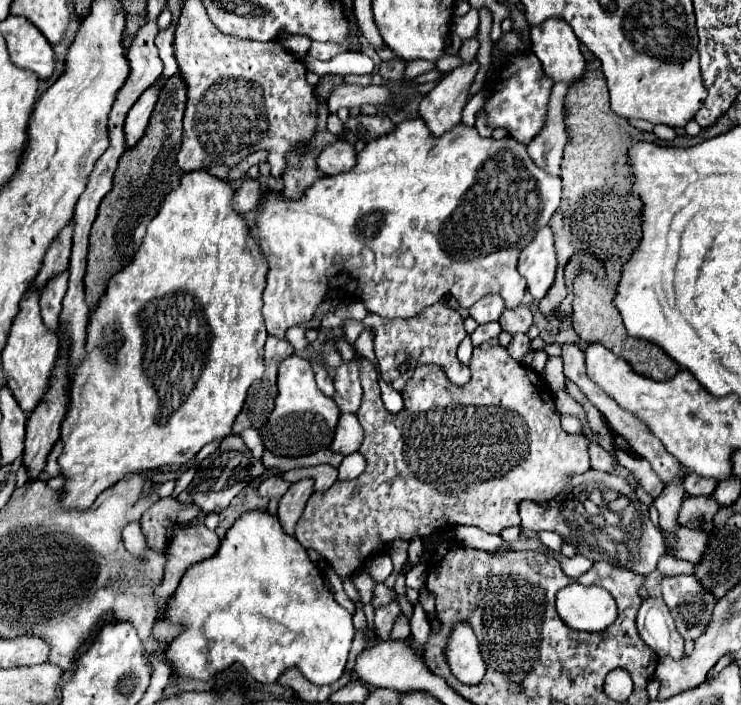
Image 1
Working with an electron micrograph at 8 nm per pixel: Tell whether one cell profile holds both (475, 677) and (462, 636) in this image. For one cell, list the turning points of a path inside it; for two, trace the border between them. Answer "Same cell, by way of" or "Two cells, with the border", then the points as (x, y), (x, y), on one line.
Same cell, by way of (471, 655)

